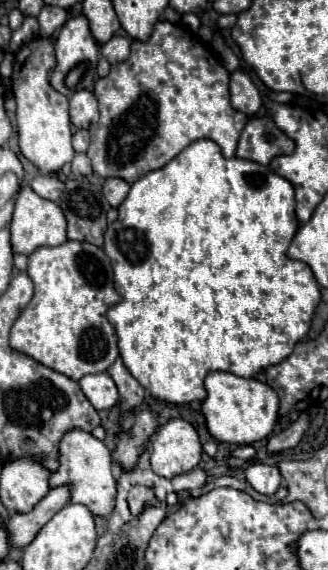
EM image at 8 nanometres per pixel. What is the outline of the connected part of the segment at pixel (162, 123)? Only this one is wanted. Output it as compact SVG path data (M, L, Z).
M161 18L149 40L131 42L131 56L125 62L113 64L105 78L95 82L95 96L99 100L101 118L91 124L91 146L87 156L93 164L93 172L103 178L123 178L129 184L139 176L161 168L171 158L175 158L185 146L199 138L215 140L223 156L235 156L237 140L247 124L247 116L235 110L229 102L229 72L219 64L215 56L181 24L171 24Z

